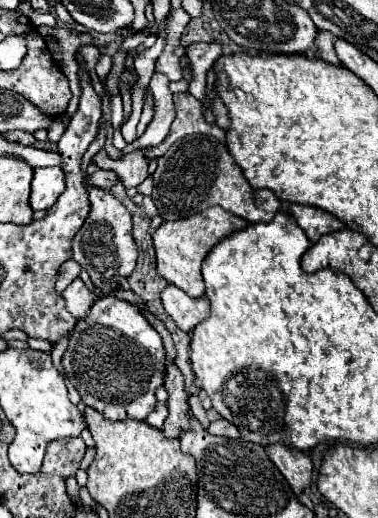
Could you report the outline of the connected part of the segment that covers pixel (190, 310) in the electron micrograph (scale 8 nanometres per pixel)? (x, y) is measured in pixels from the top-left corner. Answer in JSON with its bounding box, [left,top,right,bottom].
[162,285,210,333]

